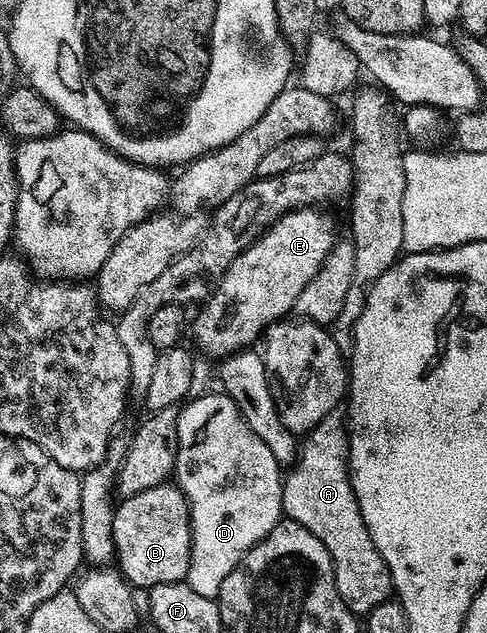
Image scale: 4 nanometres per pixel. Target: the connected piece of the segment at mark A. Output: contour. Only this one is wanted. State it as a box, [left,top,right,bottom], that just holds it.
[281,408,393,615]

